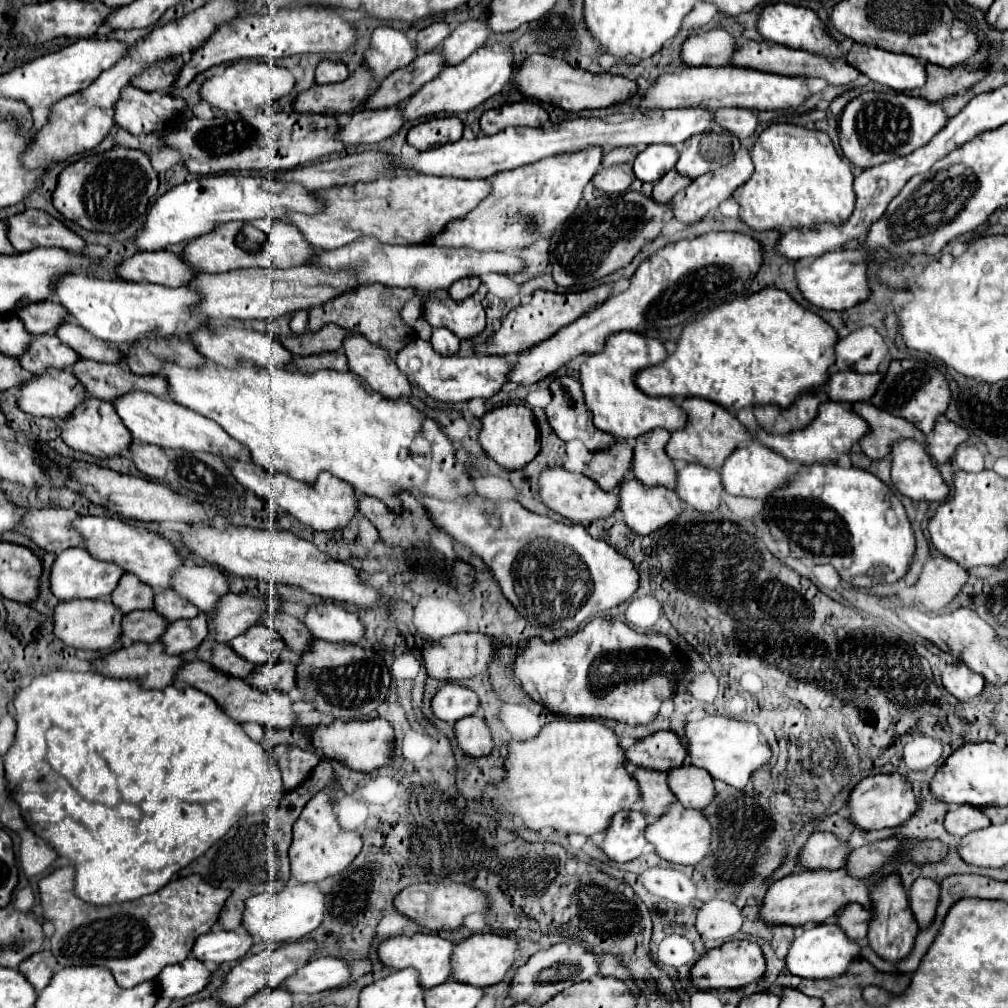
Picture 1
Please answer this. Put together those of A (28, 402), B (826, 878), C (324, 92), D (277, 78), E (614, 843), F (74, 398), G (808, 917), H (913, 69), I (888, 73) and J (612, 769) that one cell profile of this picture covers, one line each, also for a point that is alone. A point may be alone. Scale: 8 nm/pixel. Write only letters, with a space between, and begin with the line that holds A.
A F
B G
C
D
E
H I
J

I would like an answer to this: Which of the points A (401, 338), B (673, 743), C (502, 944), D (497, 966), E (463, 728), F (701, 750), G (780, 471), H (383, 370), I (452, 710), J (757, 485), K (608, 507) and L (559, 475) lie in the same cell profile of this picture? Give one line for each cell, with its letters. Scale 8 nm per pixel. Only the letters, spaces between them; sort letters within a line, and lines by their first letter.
A
B
C D
E
F
G J
H
I
K L

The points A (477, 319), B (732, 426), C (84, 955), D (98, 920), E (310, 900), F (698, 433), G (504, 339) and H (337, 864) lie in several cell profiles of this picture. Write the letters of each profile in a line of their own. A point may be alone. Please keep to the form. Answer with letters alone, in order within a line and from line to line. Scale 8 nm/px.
A
B F
C D
E
G
H

